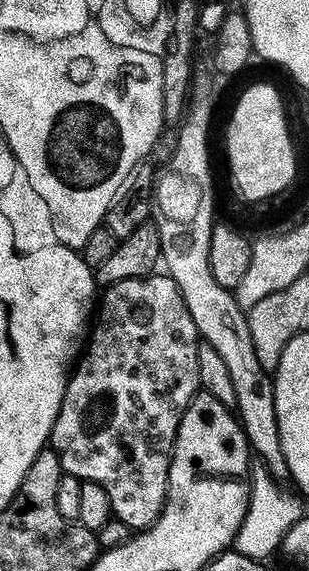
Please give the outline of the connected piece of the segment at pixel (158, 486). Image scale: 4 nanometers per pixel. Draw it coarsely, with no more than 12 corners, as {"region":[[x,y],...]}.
{"region":[[167,275],[104,290],[51,447],[150,529],[201,389]]}

